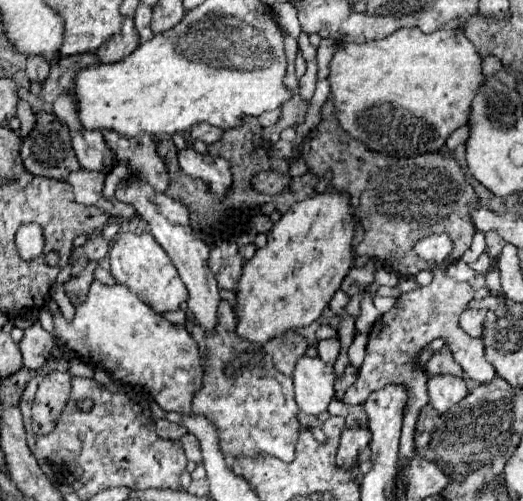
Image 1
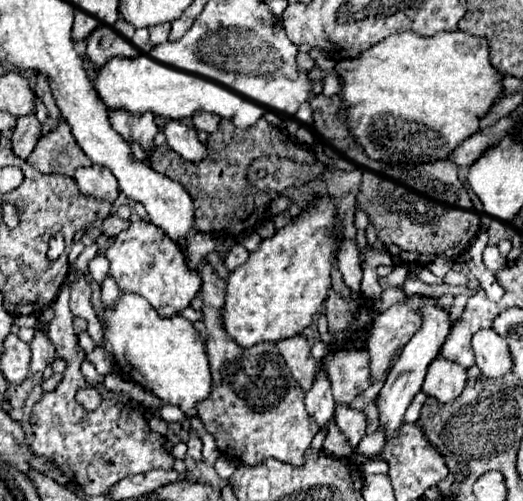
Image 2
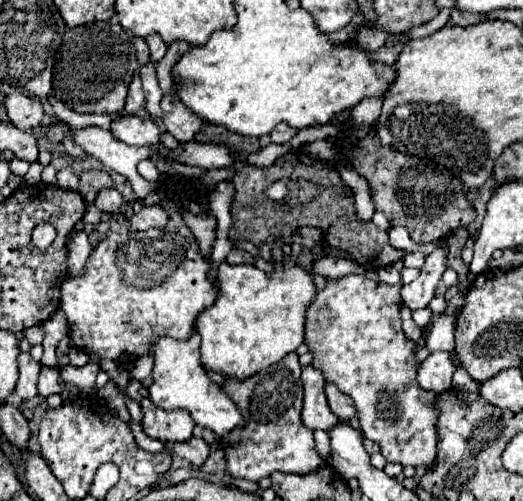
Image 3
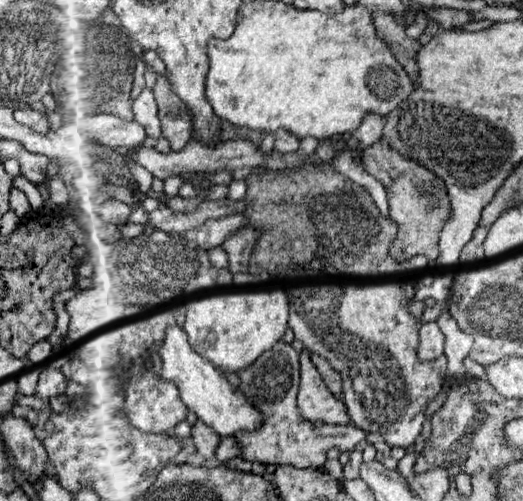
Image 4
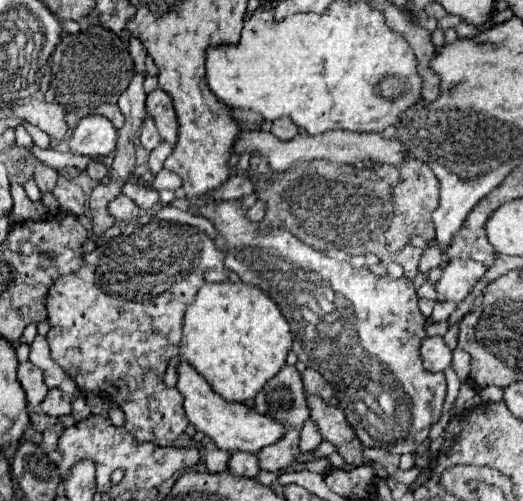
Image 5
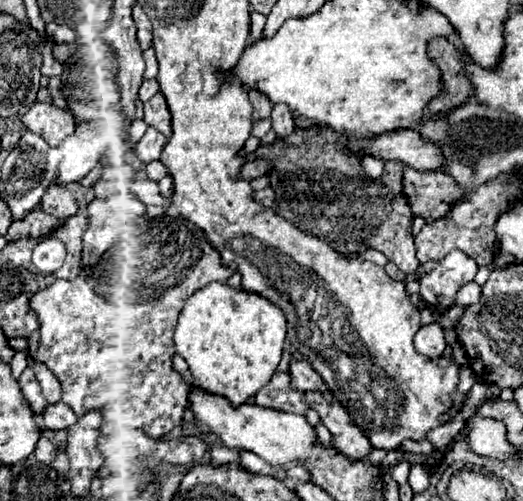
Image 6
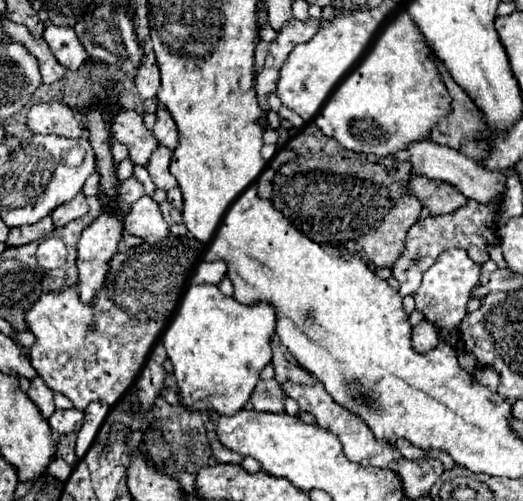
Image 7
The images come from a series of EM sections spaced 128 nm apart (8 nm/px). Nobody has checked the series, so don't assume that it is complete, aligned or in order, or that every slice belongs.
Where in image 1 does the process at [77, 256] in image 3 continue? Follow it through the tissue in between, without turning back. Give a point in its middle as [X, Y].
[113, 330]

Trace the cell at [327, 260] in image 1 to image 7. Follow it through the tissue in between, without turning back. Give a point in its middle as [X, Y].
[215, 345]

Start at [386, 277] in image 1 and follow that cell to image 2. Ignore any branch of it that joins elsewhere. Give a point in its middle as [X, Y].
[413, 286]

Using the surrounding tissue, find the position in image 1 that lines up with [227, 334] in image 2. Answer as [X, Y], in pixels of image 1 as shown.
[224, 340]

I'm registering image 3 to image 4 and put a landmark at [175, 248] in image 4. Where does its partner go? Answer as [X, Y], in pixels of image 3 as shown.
[171, 237]

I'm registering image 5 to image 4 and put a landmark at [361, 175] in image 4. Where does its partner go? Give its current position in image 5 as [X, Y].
[359, 169]

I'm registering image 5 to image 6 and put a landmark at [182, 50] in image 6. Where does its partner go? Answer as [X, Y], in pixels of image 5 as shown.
[182, 55]

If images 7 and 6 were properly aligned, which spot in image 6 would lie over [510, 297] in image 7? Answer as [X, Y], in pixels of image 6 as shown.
[514, 295]

